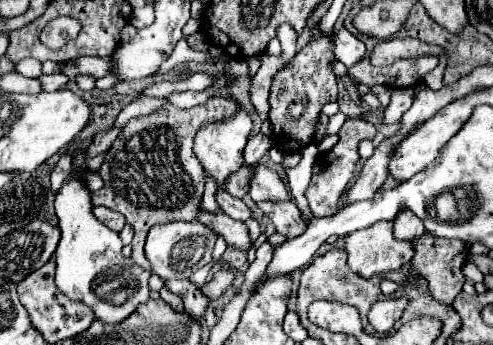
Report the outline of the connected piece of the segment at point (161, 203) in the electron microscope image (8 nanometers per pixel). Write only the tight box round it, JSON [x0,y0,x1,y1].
[92,96,236,270]

